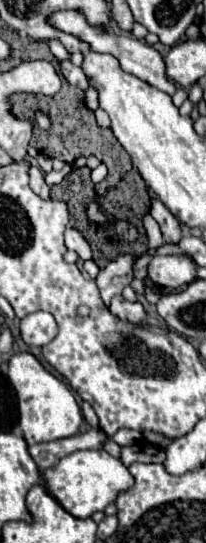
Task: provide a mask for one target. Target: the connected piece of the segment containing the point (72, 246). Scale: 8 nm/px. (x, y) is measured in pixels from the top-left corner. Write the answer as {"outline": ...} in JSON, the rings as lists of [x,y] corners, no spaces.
{"outline":[[[72,227],[66,229],[66,233],[64,233],[64,243],[66,243],[66,247],[68,247],[70,251],[76,251],[82,261],[86,261],[86,259],[92,257],[90,245],[86,243],[86,239],[84,239],[76,229],[72,229]]]}

